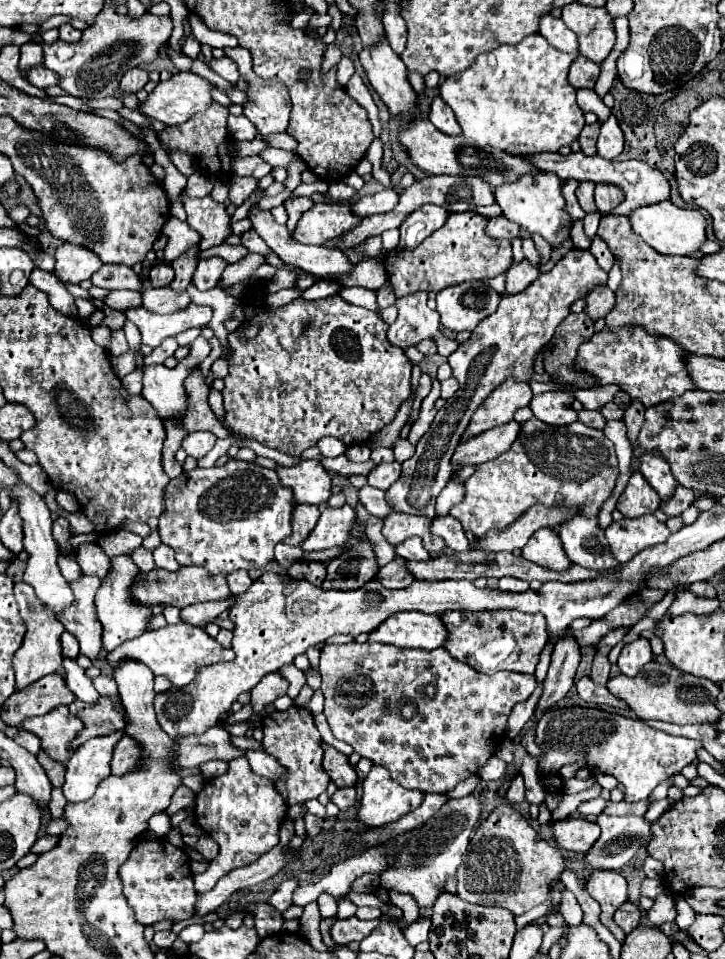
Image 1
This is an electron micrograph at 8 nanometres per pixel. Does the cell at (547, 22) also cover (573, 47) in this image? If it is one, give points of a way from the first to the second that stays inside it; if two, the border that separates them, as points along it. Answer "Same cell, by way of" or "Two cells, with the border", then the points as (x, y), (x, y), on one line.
Same cell, by way of (551, 36)

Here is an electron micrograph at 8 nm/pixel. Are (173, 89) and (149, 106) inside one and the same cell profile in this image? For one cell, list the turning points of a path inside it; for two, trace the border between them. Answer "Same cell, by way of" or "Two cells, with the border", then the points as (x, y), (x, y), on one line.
Same cell, by way of (163, 95)

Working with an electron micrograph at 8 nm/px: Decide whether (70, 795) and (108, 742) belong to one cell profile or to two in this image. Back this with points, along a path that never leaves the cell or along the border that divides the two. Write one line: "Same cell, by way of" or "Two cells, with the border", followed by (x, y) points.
Same cell, by way of (89, 751)

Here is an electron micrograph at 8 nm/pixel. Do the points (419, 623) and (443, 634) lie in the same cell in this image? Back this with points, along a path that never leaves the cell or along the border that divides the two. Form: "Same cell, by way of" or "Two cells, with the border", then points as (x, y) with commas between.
Same cell, by way of (432, 625)

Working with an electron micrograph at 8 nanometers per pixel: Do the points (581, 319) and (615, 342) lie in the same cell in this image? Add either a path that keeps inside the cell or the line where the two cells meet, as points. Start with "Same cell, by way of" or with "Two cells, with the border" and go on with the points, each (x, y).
Two cells, with the border (596, 333), (589, 341), (579, 347), (575, 367), (579, 371), (588, 371), (590, 374), (593, 374), (594, 378), (598, 379), (600, 386)

